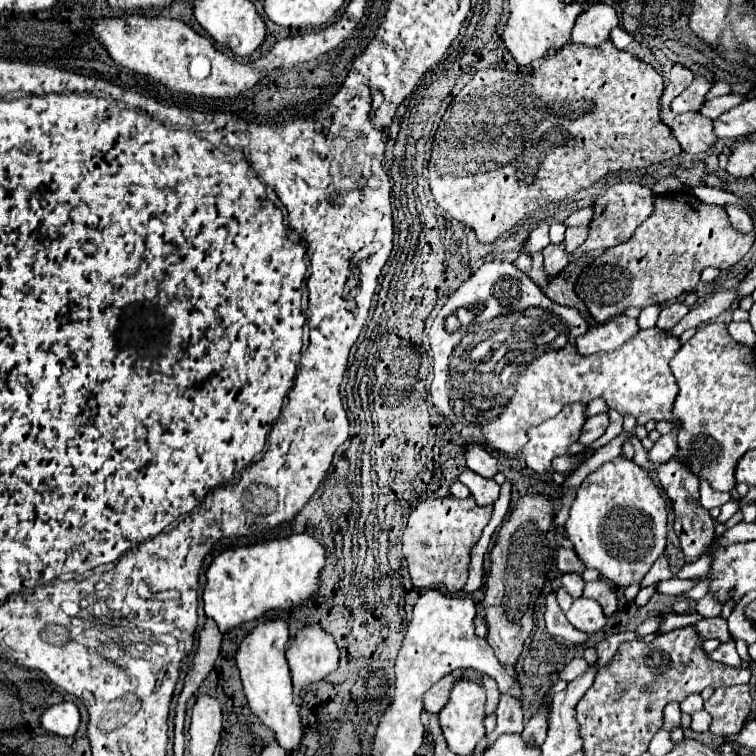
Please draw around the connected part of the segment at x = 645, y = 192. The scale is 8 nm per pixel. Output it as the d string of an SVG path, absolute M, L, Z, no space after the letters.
M640 184L610 186L610 190L606 190L602 196L598 196L592 206L594 216L590 222L590 232L588 232L586 242L574 250L576 258L580 258L582 254L586 254L590 250L606 250L606 248L618 246L620 242L626 242L634 234L634 230L652 214L654 198L656 198L656 194L648 186L640 186Z

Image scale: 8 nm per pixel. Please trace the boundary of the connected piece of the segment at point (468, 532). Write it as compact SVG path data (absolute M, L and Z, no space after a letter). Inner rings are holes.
M428 498L420 502L408 516L402 534L402 556L408 562L408 572L414 588L444 586L448 592L460 592L468 578L470 548L478 542L482 528L492 516L492 506L478 506L468 498Z

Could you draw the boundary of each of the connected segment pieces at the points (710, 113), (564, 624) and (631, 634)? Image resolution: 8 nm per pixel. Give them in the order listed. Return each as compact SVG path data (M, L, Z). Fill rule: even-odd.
M726 94L726 96L718 96L710 102L706 102L702 108L700 108L700 114L702 116L708 116L712 120L716 120L720 114L724 114L726 110L730 110L730 106L734 108L738 102L744 102L746 98L744 96L734 96L734 94Z
M556 592L546 594L544 622L546 622L546 630L548 630L552 636L564 638L564 640L568 640L568 642L572 642L572 644L586 644L586 640L588 640L588 634L576 630L576 628L566 620L562 608L558 606Z
M628 631L622 633L616 633L611 637L608 637L595 645L598 654L597 668L606 666L612 659L616 650L622 642L636 640L637 634L635 631Z

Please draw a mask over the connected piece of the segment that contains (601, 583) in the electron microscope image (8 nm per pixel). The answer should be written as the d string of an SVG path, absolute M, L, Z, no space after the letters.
M596 580L596 582L586 582L582 596L596 600L606 616L612 616L616 612L616 592L614 586L606 580Z

